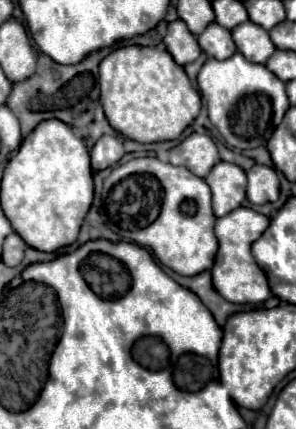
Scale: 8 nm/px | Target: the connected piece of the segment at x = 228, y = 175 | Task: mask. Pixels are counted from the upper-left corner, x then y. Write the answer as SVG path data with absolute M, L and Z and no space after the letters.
M216 163L206 175L206 183L212 189L212 209L216 217L230 213L246 199L246 173L234 163Z

